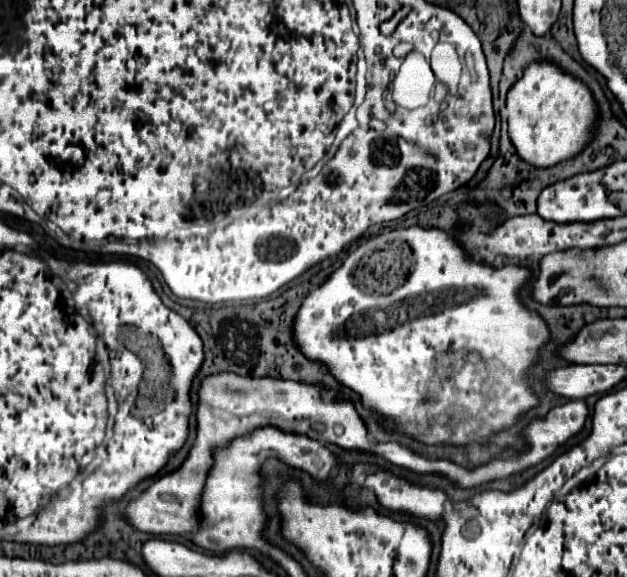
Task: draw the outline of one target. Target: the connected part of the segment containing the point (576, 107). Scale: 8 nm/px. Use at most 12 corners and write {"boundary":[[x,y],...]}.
{"boundary":[[549,61],[507,95],[535,167],[569,159],[597,123],[591,91]]}

